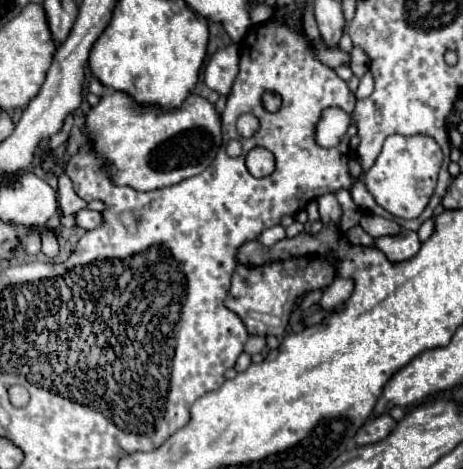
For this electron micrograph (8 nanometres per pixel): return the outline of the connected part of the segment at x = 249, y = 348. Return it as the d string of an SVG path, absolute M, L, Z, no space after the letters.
M254 335L254 337L248 337L248 341L246 341L246 345L244 345L244 351L246 351L248 355L254 355L254 353L262 353L264 347L266 347L266 339Z

